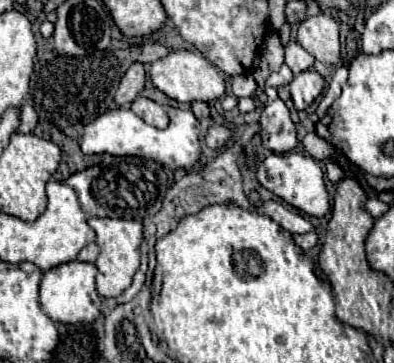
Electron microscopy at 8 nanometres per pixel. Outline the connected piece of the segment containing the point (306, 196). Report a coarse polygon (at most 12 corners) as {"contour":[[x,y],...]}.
{"contour":[[302,151],[268,155],[258,181],[306,215],[330,209],[324,173]]}

